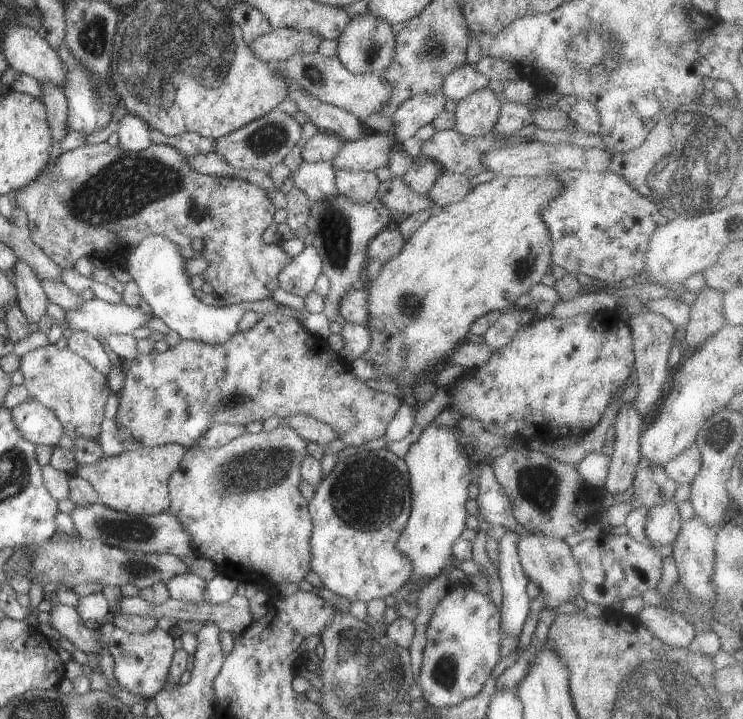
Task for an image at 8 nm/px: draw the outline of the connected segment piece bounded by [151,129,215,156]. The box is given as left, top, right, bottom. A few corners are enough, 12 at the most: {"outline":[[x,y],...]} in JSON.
{"outline":[[151,129],[151,141],[184,156],[214,151],[215,139],[190,131],[169,137]]}

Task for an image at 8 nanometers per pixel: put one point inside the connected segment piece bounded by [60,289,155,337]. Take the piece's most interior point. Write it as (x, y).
(96, 316)

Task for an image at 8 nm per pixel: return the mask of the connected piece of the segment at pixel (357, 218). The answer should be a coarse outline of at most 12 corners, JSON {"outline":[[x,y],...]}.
{"outline":[[336,192],[312,202],[313,245],[330,287],[324,316],[360,279],[372,239],[394,215]]}

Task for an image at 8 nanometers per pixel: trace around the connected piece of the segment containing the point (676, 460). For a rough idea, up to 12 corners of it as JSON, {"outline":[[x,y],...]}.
{"outline":[[694,443],[666,462],[665,472],[688,486],[700,472],[701,452]]}

